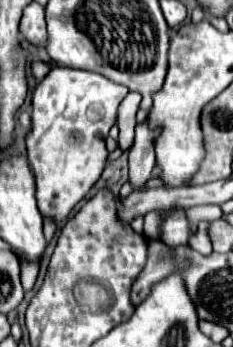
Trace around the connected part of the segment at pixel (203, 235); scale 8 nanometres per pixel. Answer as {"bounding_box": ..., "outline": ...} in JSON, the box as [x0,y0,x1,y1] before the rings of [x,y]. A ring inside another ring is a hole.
{"bounding_box":[191,220,213,256],"outline":[[[207,220],[199,222],[199,232],[191,238],[191,246],[203,256],[209,256],[213,252],[213,244],[211,244],[211,236],[209,236],[209,222]]]}

